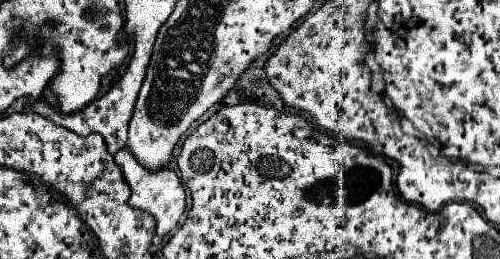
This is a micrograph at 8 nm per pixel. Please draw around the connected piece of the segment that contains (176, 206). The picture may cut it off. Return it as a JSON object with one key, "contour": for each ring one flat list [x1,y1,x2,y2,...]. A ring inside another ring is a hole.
{"contour":[[120,149,120,151,114,155,114,161,118,163,124,181,126,181,126,183,130,185,130,189,132,189,132,197,130,197,128,203,130,203,134,209,146,211,146,213,150,213,150,215,156,219,156,235,158,235,158,237,164,237,166,233,170,233,170,231,178,225,178,221,180,221,180,217,182,217,182,213,184,213,184,209,186,209,186,201,184,201,184,199,186,199,186,193,184,193,184,187,182,187,180,179,176,177,176,173,174,173,172,169,164,169,164,171,160,171,160,173,150,173,150,171,146,171,146,169,134,159,134,155,132,155,128,149]]}

